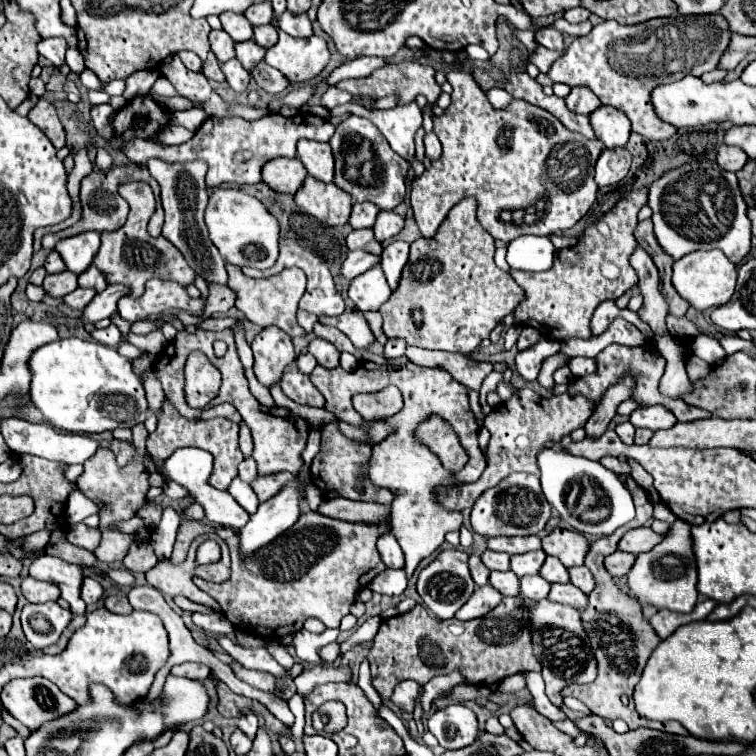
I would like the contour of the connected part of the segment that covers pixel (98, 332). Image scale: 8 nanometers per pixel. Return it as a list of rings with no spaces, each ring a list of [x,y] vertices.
[[[109,325],[107,329],[93,329],[91,331],[91,337],[95,341],[99,341],[99,343],[105,343],[105,345],[115,347],[121,341],[121,331],[117,329],[117,325]]]

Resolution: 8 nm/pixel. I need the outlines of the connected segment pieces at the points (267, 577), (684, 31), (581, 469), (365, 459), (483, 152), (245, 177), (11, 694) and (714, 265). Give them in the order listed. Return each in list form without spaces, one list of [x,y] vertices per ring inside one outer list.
[[[309,511],[301,515],[289,531],[251,557],[239,551],[239,531],[231,527],[213,527],[211,531],[231,549],[231,579],[217,585],[195,576],[193,583],[221,605],[223,615],[235,629],[263,639],[297,633],[309,617],[317,617],[329,629],[337,629],[341,619],[349,615],[355,589],[365,587],[385,569],[377,555],[375,541],[387,533],[389,527],[361,527],[361,523],[341,523]]]
[[[719,13],[699,17],[677,15],[669,19],[651,19],[639,25],[603,21],[595,25],[589,35],[575,37],[567,53],[547,75],[553,83],[565,83],[569,87],[587,85],[603,105],[625,111],[633,133],[639,133],[647,141],[665,141],[677,133],[677,127],[657,119],[651,103],[653,87],[679,81],[687,75],[701,77],[713,71],[729,45],[729,37],[729,25]]]
[[[543,449],[541,455],[537,455],[537,461],[547,501],[559,511],[561,519],[565,519],[579,533],[597,537],[611,535],[615,529],[635,517],[635,505],[629,489],[613,471],[603,467],[599,461],[575,457],[559,449]]]
[[[331,421],[321,429],[321,451],[311,463],[313,483],[323,495],[339,495],[353,501],[373,501],[373,503],[391,503],[395,499],[393,491],[387,487],[377,487],[369,481],[369,459],[371,445],[347,439],[339,431],[339,421]]]
[[[459,51],[455,63],[453,63],[453,65],[449,67],[449,71],[447,71],[447,81],[453,85],[451,105],[447,107],[445,115],[433,119],[433,121],[435,121],[435,135],[439,137],[439,141],[441,141],[441,145],[443,145],[443,153],[441,153],[441,157],[439,157],[437,161],[431,161],[431,167],[425,169],[425,173],[423,173],[421,177],[417,177],[417,181],[413,181],[413,189],[411,189],[411,207],[413,207],[415,221],[417,221],[417,225],[419,225],[421,235],[423,235],[425,239],[435,237],[435,233],[437,233],[439,225],[443,223],[443,219],[447,217],[449,209],[451,209],[453,205],[457,205],[463,197],[475,197],[475,199],[477,199],[477,203],[479,203],[477,217],[479,217],[481,225],[483,225],[495,239],[501,239],[503,243],[511,243],[517,235],[551,235],[551,233],[555,233],[555,231],[559,231],[559,229],[573,227],[573,225],[589,211],[589,207],[591,207],[591,205],[583,205],[583,203],[589,203],[589,201],[595,197],[597,185],[595,185],[595,179],[593,179],[593,177],[595,177],[595,175],[593,175],[593,169],[595,169],[597,157],[599,157],[601,151],[603,151],[603,143],[597,141],[597,139],[587,139],[587,137],[583,137],[583,135],[579,135],[579,133],[569,131],[559,119],[555,119],[555,117],[553,117],[551,113],[547,113],[545,109],[533,107],[531,103],[525,103],[525,101],[519,101],[519,99],[515,99],[515,101],[511,103],[511,109],[495,111],[495,109],[491,107],[491,103],[487,101],[485,93],[477,87],[477,83],[475,83],[473,77],[469,75],[465,63],[467,63],[467,53],[465,53],[465,51]]]
[[[271,113],[259,121],[245,121],[241,117],[209,117],[205,123],[195,131],[193,139],[175,147],[159,145],[155,141],[137,139],[125,145],[125,157],[131,163],[145,165],[147,159],[157,157],[169,163],[175,161],[195,161],[203,159],[209,167],[207,171],[207,187],[217,187],[221,183],[259,183],[261,181],[261,167],[273,157],[295,157],[295,147],[299,139],[315,139],[315,141],[329,141],[335,133],[335,127],[321,117],[311,113],[299,113],[291,119],[285,119],[277,113]]]
[[[43,677],[11,679],[1,693],[3,707],[19,719],[29,731],[37,729],[41,723],[53,721],[77,707],[61,689]]]
[[[721,249],[693,251],[673,263],[673,287],[683,299],[687,299],[699,311],[725,305],[735,291],[735,283],[737,283],[737,265],[733,265]]]

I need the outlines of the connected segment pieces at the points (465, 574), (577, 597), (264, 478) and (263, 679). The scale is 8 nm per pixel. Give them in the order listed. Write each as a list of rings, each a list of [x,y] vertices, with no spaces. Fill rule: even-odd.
[[[451,549],[451,551],[441,551],[437,555],[437,559],[425,567],[419,573],[417,579],[417,593],[423,597],[423,603],[439,617],[439,619],[451,619],[455,617],[455,613],[467,603],[467,599],[471,597],[475,583],[469,575],[469,567],[467,567],[467,559],[469,555],[465,551],[459,549]]]
[[[573,583],[567,585],[551,585],[551,591],[547,595],[549,601],[557,601],[557,603],[565,603],[571,605],[579,611],[583,611],[587,607],[587,595],[583,591],[579,591]]]
[[[281,471],[281,473],[273,473],[273,475],[257,475],[251,485],[253,485],[259,501],[267,501],[267,499],[271,499],[291,479],[293,479],[291,473]]]
[[[233,661],[233,671],[239,679],[243,679],[245,683],[257,687],[257,689],[263,689],[263,691],[273,691],[275,689],[275,677],[271,673],[265,673],[265,671],[251,671],[251,669],[245,669],[243,665],[239,665],[237,661]]]

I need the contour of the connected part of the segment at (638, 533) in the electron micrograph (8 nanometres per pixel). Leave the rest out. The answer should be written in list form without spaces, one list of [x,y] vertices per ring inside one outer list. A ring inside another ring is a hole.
[[[637,527],[637,529],[631,529],[623,535],[623,539],[619,541],[619,549],[637,555],[637,553],[651,551],[661,541],[663,541],[663,535],[657,535],[653,529]]]

